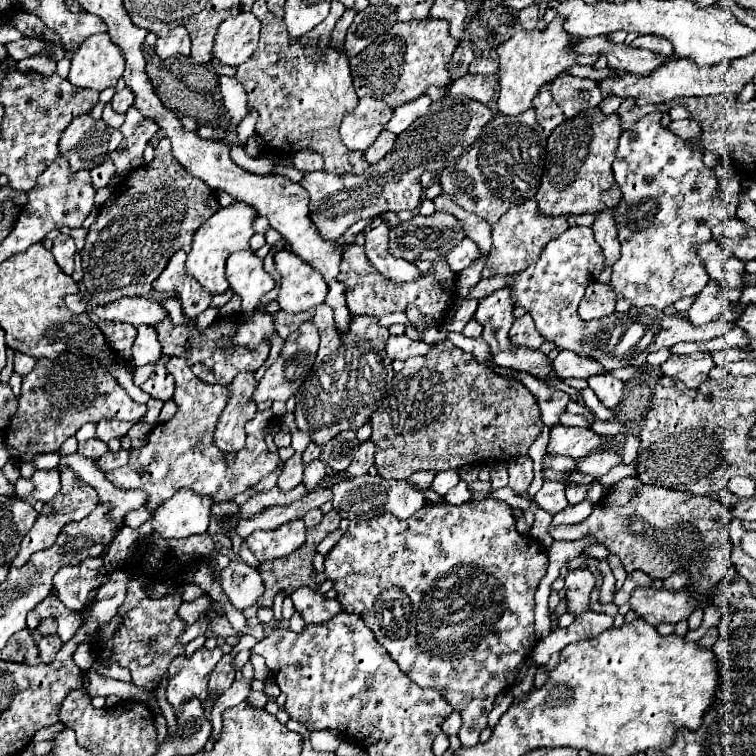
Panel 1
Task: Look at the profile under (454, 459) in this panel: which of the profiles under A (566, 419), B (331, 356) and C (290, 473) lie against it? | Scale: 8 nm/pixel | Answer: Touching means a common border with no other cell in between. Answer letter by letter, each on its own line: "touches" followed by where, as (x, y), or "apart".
A: apart
B: touches (383, 397)
C: apart

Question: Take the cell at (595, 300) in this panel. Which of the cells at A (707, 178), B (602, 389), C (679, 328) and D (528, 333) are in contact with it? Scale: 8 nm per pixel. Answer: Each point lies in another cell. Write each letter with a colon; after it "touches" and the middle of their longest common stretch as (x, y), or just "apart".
A: touches (614, 291)
B: apart
C: touches (580, 302)
D: apart

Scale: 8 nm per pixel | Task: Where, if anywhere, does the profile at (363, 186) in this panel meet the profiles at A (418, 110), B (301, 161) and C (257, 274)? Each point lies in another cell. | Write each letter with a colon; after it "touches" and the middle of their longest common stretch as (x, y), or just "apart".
A: touches (415, 119)
B: touches (314, 170)
C: apart

